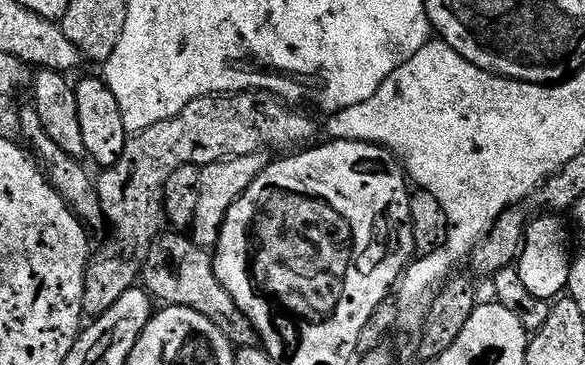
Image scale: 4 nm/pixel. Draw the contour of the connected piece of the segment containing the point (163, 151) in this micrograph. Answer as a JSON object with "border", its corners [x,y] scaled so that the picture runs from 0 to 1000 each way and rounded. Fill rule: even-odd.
{"border":[[[405,249],[400,260],[349,260],[344,271],[333,271],[332,277],[325,277],[325,288],[318,288],[318,299],[311,299],[311,310],[304,310],[297,321],[291,321],[284,332],[270,332],[270,342],[256,342],[256,353],[250,353],[248,359],[239,359],[234,364],[234,370],[224,373],[219,384],[219,395],[215,397],[215,408],[209,408],[209,430],[202,430],[202,441],[195,441],[195,452],[188,452],[186,458],[176,460],[169,471],[171,479],[168,479],[168,488],[164,490],[164,526],[168,529],[168,540],[171,542],[171,559],[174,562],[174,573],[178,575],[183,608],[188,614],[191,611],[191,633],[195,641],[198,641],[198,655],[202,663],[205,663],[205,679],[198,688],[198,701],[193,704],[191,712],[186,715],[186,721],[164,721],[164,715],[152,718],[150,734],[147,737],[147,748],[144,751],[144,858],[145,866],[150,868],[162,868],[168,863],[173,863],[174,858],[181,858],[181,847],[188,847],[188,836],[195,836],[195,825],[202,825],[202,814],[209,814],[209,803],[215,803],[222,795],[222,789],[234,784],[236,767],[241,762],[243,753],[243,715],[251,712],[253,707],[253,690],[256,679],[275,652],[277,636],[274,630],[279,627],[279,622],[284,622],[284,603],[280,595],[280,521],[284,518],[284,496],[291,496],[291,474],[297,474],[304,463],[311,463],[313,458],[323,455],[323,452],[347,452],[350,447],[371,447],[373,441],[379,441],[381,436],[398,436],[400,430],[421,430],[422,425],[441,425],[446,419],[458,419],[463,416],[463,403],[499,403],[492,408],[506,408],[511,405],[515,397],[525,395],[528,386],[525,381],[533,381],[540,370],[540,348],[537,340],[532,337],[530,329],[525,326],[520,315],[511,315],[511,301],[501,299],[494,285],[487,282],[485,274],[475,268],[474,260],[465,260],[458,249]]]}

